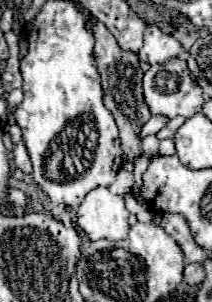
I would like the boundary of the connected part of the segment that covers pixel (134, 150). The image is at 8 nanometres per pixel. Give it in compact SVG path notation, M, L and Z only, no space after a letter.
M91 17L91 33L95 37L95 61L97 61L97 71L101 77L101 87L103 87L103 105L113 113L115 123L119 127L119 137L121 137L121 147L123 147L123 167L127 171L133 171L133 159L137 155L141 155L141 141L139 141L139 131L141 127L149 121L151 113L149 107L143 99L143 91L141 91L141 77L143 71L139 67L139 57L133 51L125 51L119 47L117 39L111 35L111 31L97 21L95 17Z

